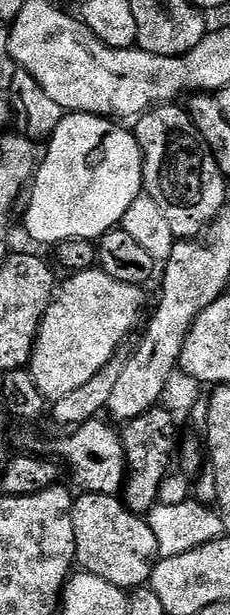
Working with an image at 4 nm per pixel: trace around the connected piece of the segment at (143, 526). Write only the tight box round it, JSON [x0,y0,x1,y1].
[73,493,158,592]

